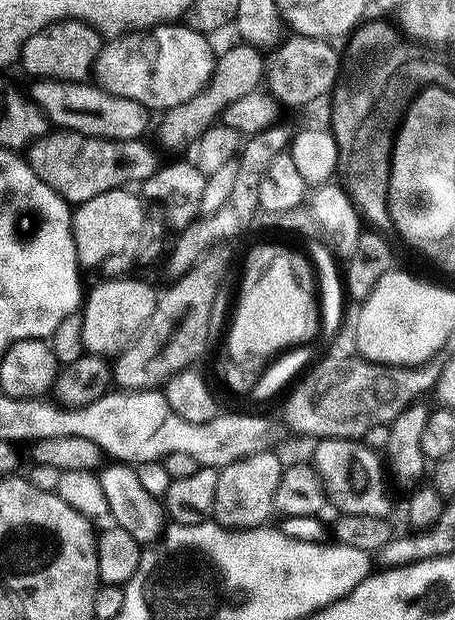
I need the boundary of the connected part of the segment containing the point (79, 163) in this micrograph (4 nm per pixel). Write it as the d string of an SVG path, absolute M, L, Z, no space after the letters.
M52 130L36 140L26 152L29 166L54 191L71 200L73 205L85 204L89 193L104 183L107 191L113 187L122 188L128 172L120 168L120 156L115 157L115 140L100 140L96 136L83 136L67 130Z

